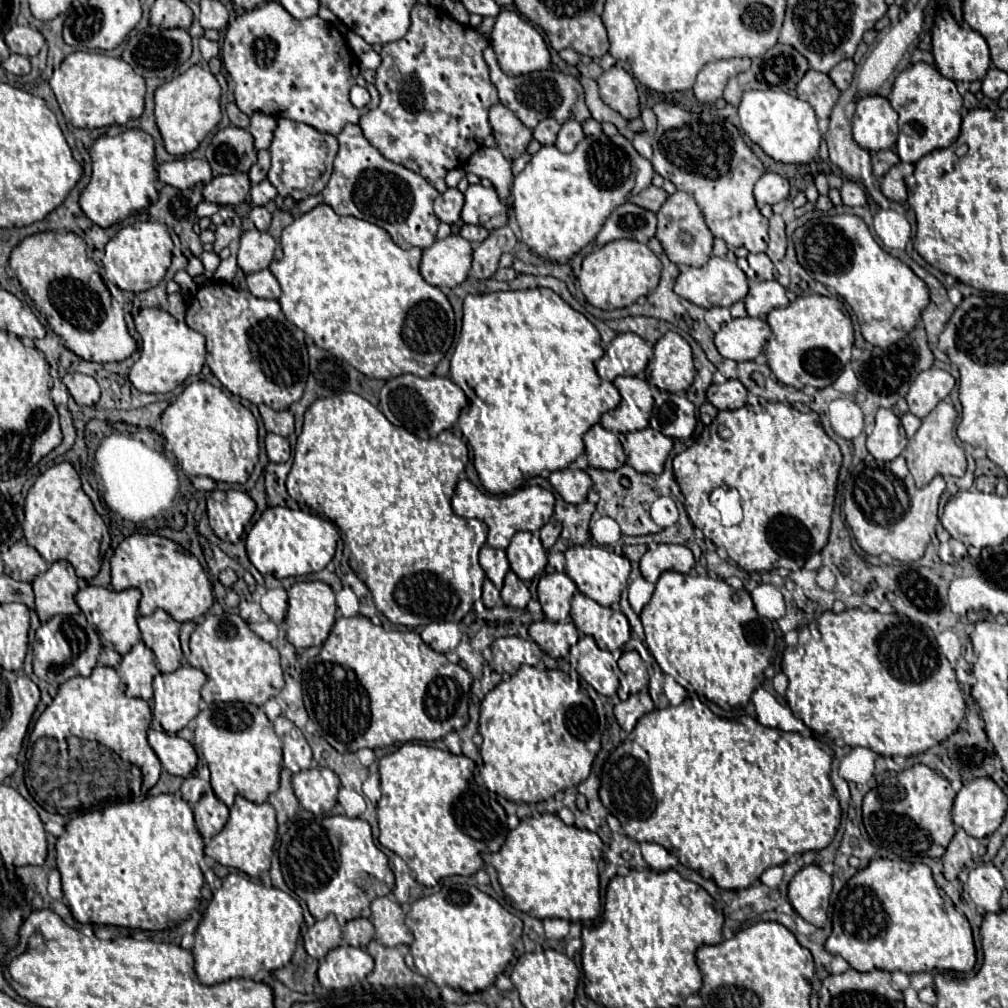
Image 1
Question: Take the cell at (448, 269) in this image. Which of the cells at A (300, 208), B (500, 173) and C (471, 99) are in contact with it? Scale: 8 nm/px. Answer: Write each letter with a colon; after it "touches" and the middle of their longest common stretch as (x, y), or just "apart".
A: touches (429, 245)
B: apart
C: apart

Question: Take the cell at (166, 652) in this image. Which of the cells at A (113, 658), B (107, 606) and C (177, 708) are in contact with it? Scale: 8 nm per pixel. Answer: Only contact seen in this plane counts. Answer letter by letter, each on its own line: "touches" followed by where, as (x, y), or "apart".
A: apart
B: touches (138, 627)
C: touches (173, 670)

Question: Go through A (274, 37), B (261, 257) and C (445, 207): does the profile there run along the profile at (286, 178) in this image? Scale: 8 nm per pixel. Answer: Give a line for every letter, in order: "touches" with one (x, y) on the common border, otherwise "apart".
A: touches (307, 124)
B: apart
C: apart

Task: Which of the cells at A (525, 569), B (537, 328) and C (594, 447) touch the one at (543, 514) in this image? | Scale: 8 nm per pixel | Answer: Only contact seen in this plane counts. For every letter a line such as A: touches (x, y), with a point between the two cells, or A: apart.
A: touches (518, 532)
B: touches (507, 493)
C: apart

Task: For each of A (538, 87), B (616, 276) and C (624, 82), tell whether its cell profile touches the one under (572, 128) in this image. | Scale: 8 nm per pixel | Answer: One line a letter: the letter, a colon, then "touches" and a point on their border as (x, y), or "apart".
A: touches (572, 119)
B: apart
C: apart

